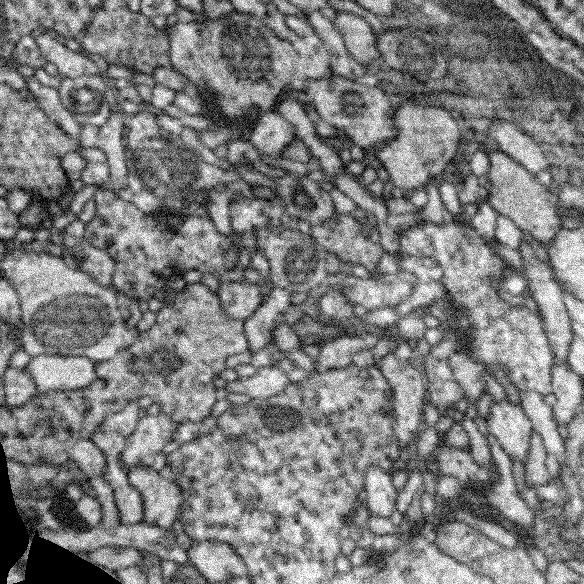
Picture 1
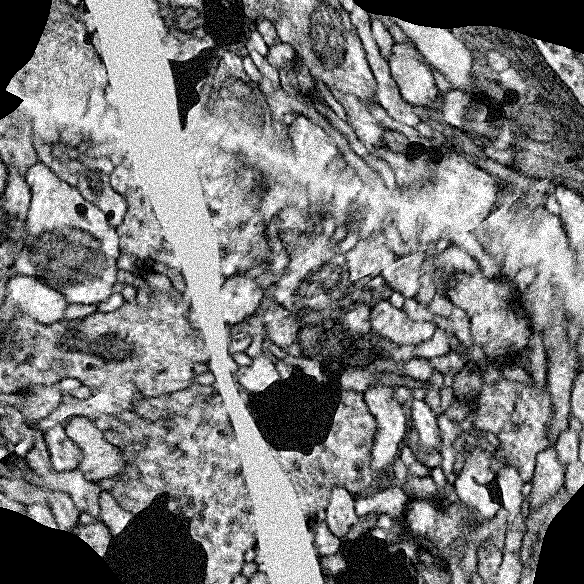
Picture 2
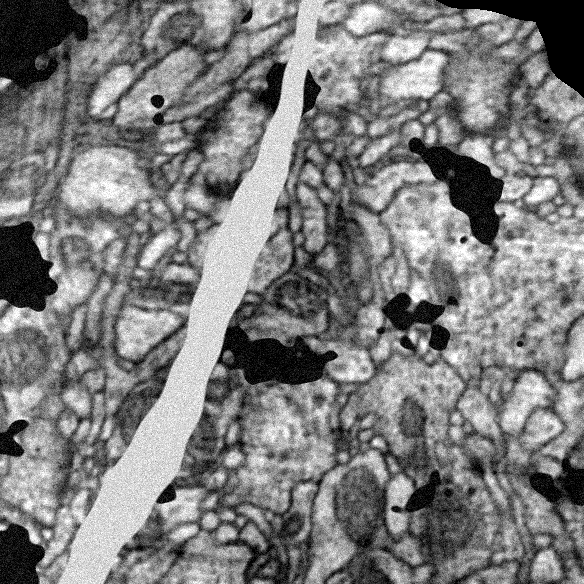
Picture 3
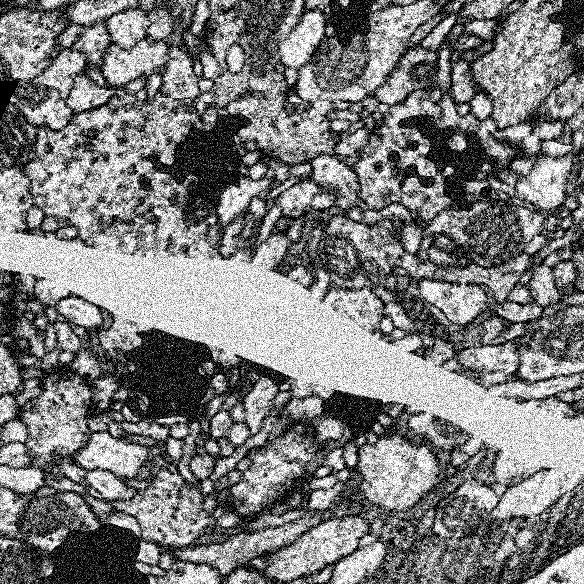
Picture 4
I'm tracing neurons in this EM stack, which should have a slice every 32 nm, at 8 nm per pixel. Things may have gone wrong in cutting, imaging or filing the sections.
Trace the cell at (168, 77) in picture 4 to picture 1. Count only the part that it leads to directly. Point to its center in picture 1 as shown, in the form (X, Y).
(153, 433)

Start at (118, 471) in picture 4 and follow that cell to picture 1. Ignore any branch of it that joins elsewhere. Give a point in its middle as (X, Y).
(511, 426)

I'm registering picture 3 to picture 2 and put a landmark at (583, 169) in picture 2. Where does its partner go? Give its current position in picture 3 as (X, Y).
(64, 101)

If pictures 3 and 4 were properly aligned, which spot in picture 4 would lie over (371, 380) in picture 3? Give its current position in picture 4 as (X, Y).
(322, 156)

